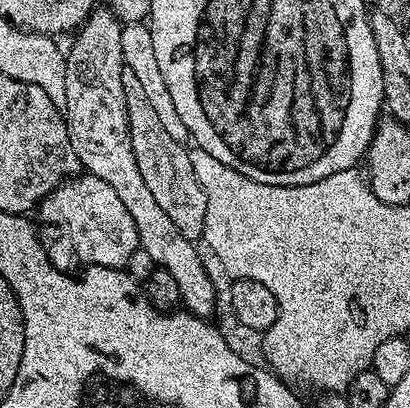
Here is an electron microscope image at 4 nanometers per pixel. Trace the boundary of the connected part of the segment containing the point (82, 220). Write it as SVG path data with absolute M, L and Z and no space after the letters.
M79 173L64 179L40 201L38 215L37 223L41 228L43 245L54 267L70 268L72 251L83 265L123 269L129 257L140 250L137 225L133 225L129 209L125 209L113 185L105 185L105 181L96 175Z

